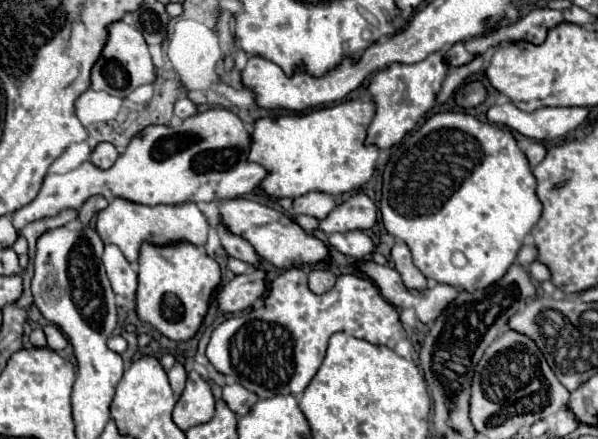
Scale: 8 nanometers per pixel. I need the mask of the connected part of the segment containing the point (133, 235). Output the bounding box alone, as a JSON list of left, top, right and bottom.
[96,199,208,265]

